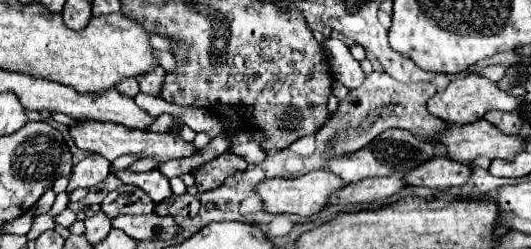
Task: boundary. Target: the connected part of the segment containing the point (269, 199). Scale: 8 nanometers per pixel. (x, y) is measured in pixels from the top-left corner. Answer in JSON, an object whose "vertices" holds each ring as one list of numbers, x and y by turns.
{"vertices":[[313,170,305,176,299,178,271,178,265,180,257,186,259,196,263,198,265,210,271,214,297,214,297,216,315,216,319,214,325,206,329,206,329,198,333,194,337,194,337,190,341,190,343,186,347,186,347,182,341,182,341,178,337,178,337,174,329,172,329,170]]}

